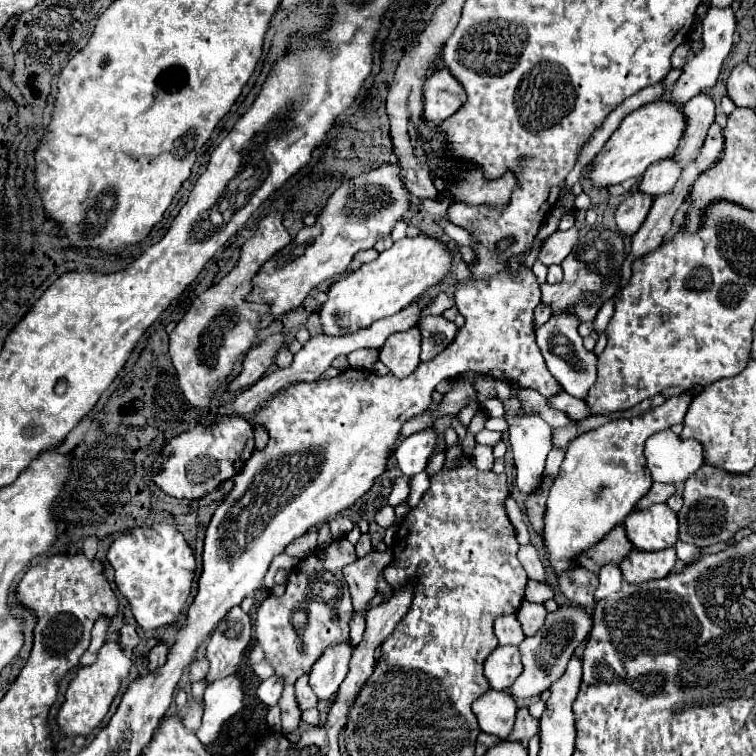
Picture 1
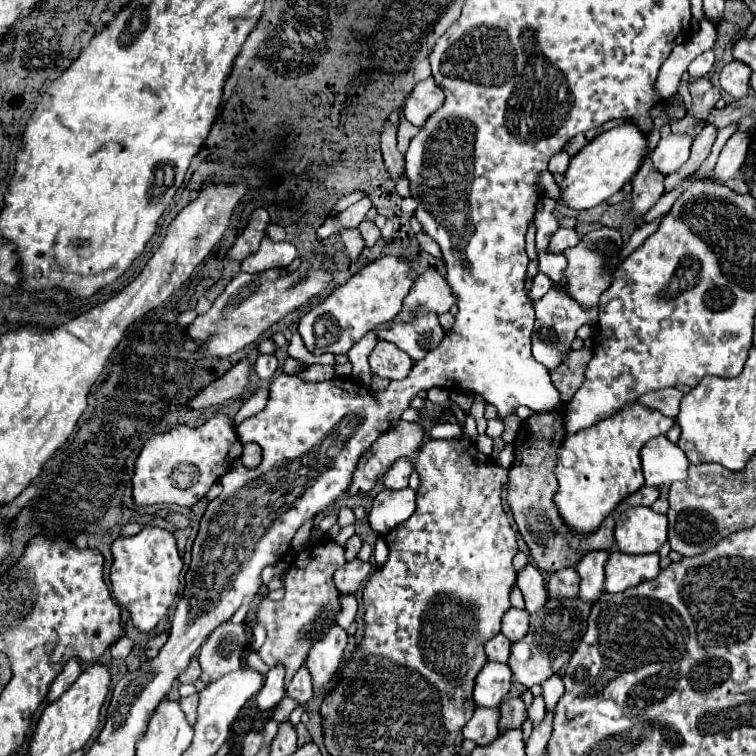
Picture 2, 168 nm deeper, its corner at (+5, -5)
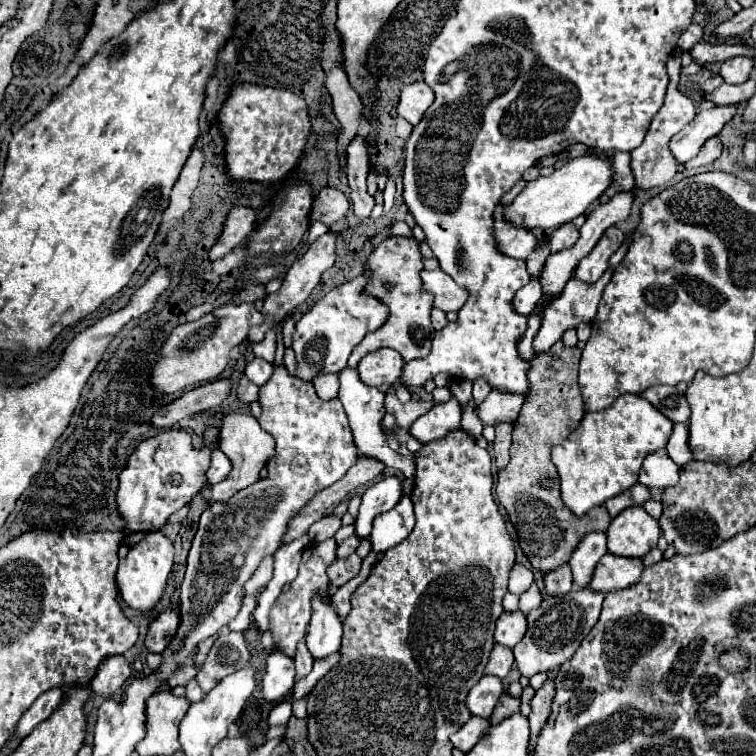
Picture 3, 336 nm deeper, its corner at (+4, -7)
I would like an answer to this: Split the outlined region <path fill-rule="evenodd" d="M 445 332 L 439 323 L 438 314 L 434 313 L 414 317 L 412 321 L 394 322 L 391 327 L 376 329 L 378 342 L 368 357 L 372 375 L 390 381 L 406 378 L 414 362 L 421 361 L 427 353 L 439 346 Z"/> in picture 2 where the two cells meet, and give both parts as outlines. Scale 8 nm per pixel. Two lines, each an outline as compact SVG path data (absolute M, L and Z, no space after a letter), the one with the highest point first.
M428 313L414 317L412 321L394 322L391 327L376 329L376 337L378 341L396 344L412 361L418 362L439 346L445 332L438 314Z
M386 341L377 342L368 362L372 375L390 381L406 378L414 363L396 344Z

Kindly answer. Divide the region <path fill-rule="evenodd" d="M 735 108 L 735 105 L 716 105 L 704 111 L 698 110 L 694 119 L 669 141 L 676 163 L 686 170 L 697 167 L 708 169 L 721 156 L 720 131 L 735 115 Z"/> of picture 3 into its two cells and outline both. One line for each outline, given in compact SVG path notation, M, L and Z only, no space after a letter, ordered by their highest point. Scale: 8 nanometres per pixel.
M716 105L704 111L697 111L694 119L686 124L669 141L669 149L676 163L684 165L698 156L706 140L719 136L723 126L735 115L735 105Z
M713 136L709 140L706 140L698 156L695 156L692 161L686 162L684 169L691 170L691 168L696 169L697 167L706 167L708 169L709 165L721 156L723 150L723 145L719 136Z

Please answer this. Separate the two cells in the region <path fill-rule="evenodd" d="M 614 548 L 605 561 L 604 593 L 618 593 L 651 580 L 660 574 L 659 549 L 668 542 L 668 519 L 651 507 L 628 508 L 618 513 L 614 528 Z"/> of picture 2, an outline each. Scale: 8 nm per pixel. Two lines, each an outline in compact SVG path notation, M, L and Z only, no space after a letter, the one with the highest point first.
M651 507L628 508L617 514L614 540L614 548L624 554L658 553L668 542L668 519Z
M615 548L605 561L604 593L618 593L651 580L660 574L660 555L624 554Z

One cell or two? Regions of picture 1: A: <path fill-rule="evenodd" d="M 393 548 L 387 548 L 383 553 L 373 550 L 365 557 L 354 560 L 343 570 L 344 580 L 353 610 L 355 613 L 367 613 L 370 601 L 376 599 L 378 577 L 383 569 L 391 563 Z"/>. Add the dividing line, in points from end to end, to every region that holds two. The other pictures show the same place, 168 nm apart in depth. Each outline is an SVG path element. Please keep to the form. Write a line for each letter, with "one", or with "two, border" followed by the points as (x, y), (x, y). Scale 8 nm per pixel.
A: one

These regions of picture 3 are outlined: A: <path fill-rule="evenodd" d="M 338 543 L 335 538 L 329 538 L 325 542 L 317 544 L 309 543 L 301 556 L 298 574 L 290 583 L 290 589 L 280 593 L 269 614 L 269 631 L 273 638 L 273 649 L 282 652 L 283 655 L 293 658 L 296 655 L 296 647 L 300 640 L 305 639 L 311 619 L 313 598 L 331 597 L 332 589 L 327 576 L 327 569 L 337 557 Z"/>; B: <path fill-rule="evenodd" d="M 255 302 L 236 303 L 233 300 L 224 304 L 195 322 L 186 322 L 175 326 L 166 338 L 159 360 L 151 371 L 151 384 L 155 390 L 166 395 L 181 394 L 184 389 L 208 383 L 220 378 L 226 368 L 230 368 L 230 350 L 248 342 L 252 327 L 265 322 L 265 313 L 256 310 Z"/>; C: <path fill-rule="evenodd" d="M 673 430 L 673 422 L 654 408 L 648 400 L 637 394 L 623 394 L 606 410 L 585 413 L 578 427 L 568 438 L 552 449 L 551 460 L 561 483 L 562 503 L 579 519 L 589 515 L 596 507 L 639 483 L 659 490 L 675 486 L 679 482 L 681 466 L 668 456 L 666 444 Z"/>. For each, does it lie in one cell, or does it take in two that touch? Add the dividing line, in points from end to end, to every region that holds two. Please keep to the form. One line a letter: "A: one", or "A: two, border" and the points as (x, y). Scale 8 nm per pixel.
A: one
B: one
C: two, border (664, 448), (661, 447), (652, 451), (642, 461), (637, 478), (639, 482)

